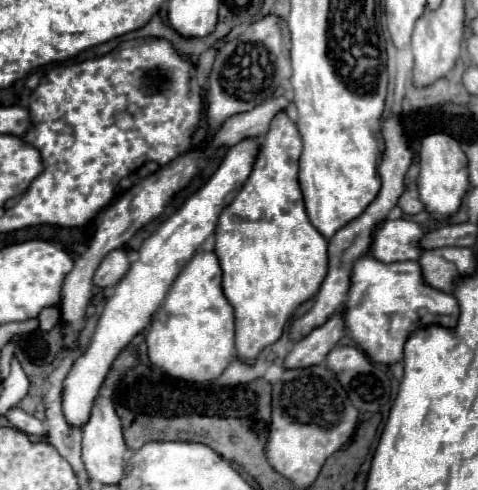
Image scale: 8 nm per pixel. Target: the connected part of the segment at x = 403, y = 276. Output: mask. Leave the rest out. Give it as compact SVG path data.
M361 257L353 265L351 275L351 289L349 297L343 305L345 311L345 327L349 329L351 337L357 341L357 345L377 363L393 365L403 359L403 347L405 341L423 327L429 325L441 325L447 329L453 329L457 325L457 299L449 293L443 293L439 289L433 289L425 283L421 267L417 261L403 261L403 263L381 263L375 257Z

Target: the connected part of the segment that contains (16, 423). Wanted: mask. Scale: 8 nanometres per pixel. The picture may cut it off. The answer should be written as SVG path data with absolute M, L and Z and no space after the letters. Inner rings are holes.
M11 409L11 411L5 415L5 419L7 419L13 427L17 427L19 431L23 431L23 433L29 433L29 435L45 435L45 433L47 433L43 421L39 421L37 417L29 415L29 413L21 411L21 409Z

